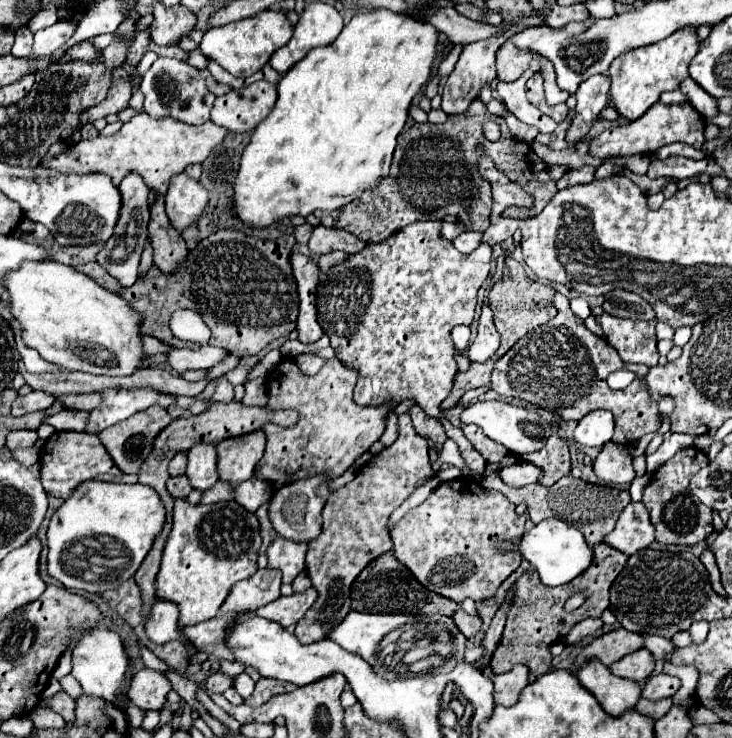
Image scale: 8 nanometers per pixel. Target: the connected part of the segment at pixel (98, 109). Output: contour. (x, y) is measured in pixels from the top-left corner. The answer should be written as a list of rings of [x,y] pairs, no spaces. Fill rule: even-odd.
[[[116,67],[112,71],[112,85],[108,91],[108,97],[102,103],[98,103],[96,107],[92,107],[92,111],[86,111],[86,115],[82,115],[82,125],[92,123],[110,113],[118,113],[120,109],[128,107],[130,97],[132,97],[132,85],[130,85],[128,73],[122,67]]]

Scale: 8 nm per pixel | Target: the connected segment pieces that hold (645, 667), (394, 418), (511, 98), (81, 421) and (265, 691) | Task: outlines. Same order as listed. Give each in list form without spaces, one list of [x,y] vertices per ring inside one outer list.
[[[638,649],[638,651],[626,655],[624,659],[612,663],[610,671],[618,677],[626,677],[632,681],[646,679],[654,671],[654,655],[648,649]]]
[[[392,411],[390,417],[388,417],[388,425],[386,425],[386,431],[382,435],[382,443],[388,447],[390,443],[394,443],[398,437],[398,415]]]
[[[531,61],[530,68],[521,75],[520,79],[510,81],[510,83],[498,81],[496,91],[498,91],[498,97],[506,103],[508,111],[512,111],[520,121],[528,125],[536,125],[542,133],[552,133],[558,123],[550,119],[548,115],[542,115],[534,105],[530,105],[530,101],[526,99],[526,91],[524,91],[524,85],[538,71],[538,67],[540,65],[537,61]]]
[[[64,409],[56,415],[46,417],[44,423],[50,423],[56,431],[84,431],[88,421],[88,411],[70,411]]]
[[[258,679],[255,684],[255,690],[253,694],[243,701],[244,705],[250,707],[259,707],[259,705],[266,703],[272,696],[279,693],[287,693],[294,691],[297,686],[283,681],[274,681],[274,679]]]

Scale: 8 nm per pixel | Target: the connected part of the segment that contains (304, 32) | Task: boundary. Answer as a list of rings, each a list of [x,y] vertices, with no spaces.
[[[312,1],[304,7],[298,23],[294,25],[292,39],[284,47],[276,49],[270,57],[270,65],[278,73],[286,73],[310,49],[332,43],[340,35],[342,27],[342,17],[334,9],[334,5],[324,1]]]

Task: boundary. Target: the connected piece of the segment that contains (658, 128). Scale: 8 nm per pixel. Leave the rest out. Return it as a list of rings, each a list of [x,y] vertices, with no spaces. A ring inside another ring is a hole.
[[[656,103],[640,119],[630,121],[628,125],[618,125],[618,127],[606,129],[598,137],[594,137],[588,145],[590,145],[590,153],[594,157],[600,157],[600,159],[626,157],[626,155],[636,155],[636,153],[640,153],[640,155],[654,155],[660,147],[676,143],[676,141],[688,143],[694,149],[702,149],[702,145],[706,141],[704,139],[704,125],[706,125],[704,117],[690,103],[680,103],[680,105]]]

